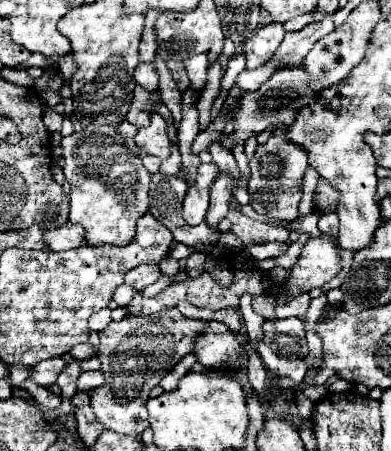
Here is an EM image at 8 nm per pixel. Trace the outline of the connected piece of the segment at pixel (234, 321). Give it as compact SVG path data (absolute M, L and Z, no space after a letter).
M224 309L224 311L214 311L214 313L218 313L218 319L214 319L214 321L226 323L231 331L240 331L242 329L243 321L240 318L242 315L236 309Z

